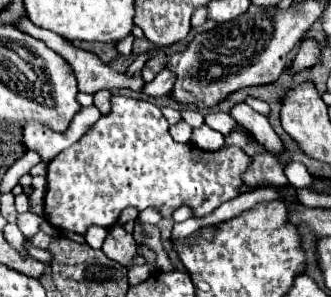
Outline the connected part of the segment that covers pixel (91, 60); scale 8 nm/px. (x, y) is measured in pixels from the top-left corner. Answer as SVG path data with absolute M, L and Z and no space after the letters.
M24 17L24 19L20 19L18 27L20 27L24 33L28 33L28 35L32 35L32 37L40 39L40 41L44 41L52 51L56 51L58 55L62 55L62 57L70 63L70 67L74 67L74 75L76 75L76 81L78 81L78 91L82 91L82 93L90 93L90 95L98 93L100 89L108 89L108 91L112 91L112 89L132 89L132 91L142 91L142 85L144 85L145 82L142 81L140 73L138 73L136 77L128 77L126 73L118 73L118 71L114 71L112 67L104 65L104 63L102 63L94 53L90 53L90 51L82 51L82 49L78 49L78 47L70 45L70 43L68 43L66 39L62 39L60 35L50 33L50 31L44 31L44 29L40 29L40 27L32 25L26 17Z

